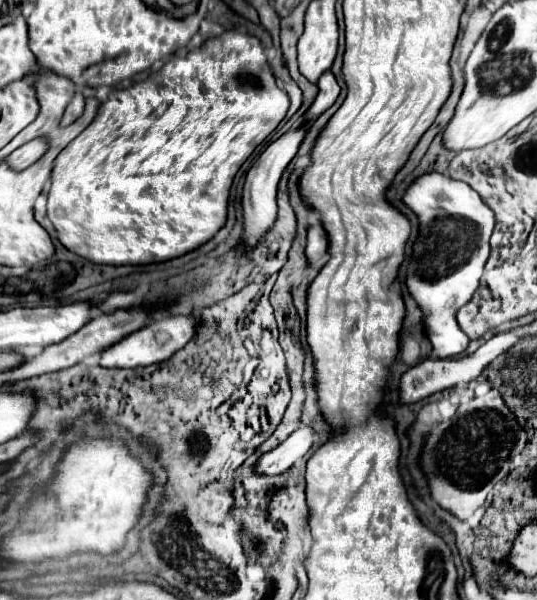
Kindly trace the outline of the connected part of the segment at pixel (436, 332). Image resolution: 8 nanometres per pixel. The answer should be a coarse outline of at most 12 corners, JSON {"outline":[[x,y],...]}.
{"outline":[[435,171],[407,187],[419,217],[407,289],[435,355],[469,347],[455,315],[479,287],[493,211]]}

